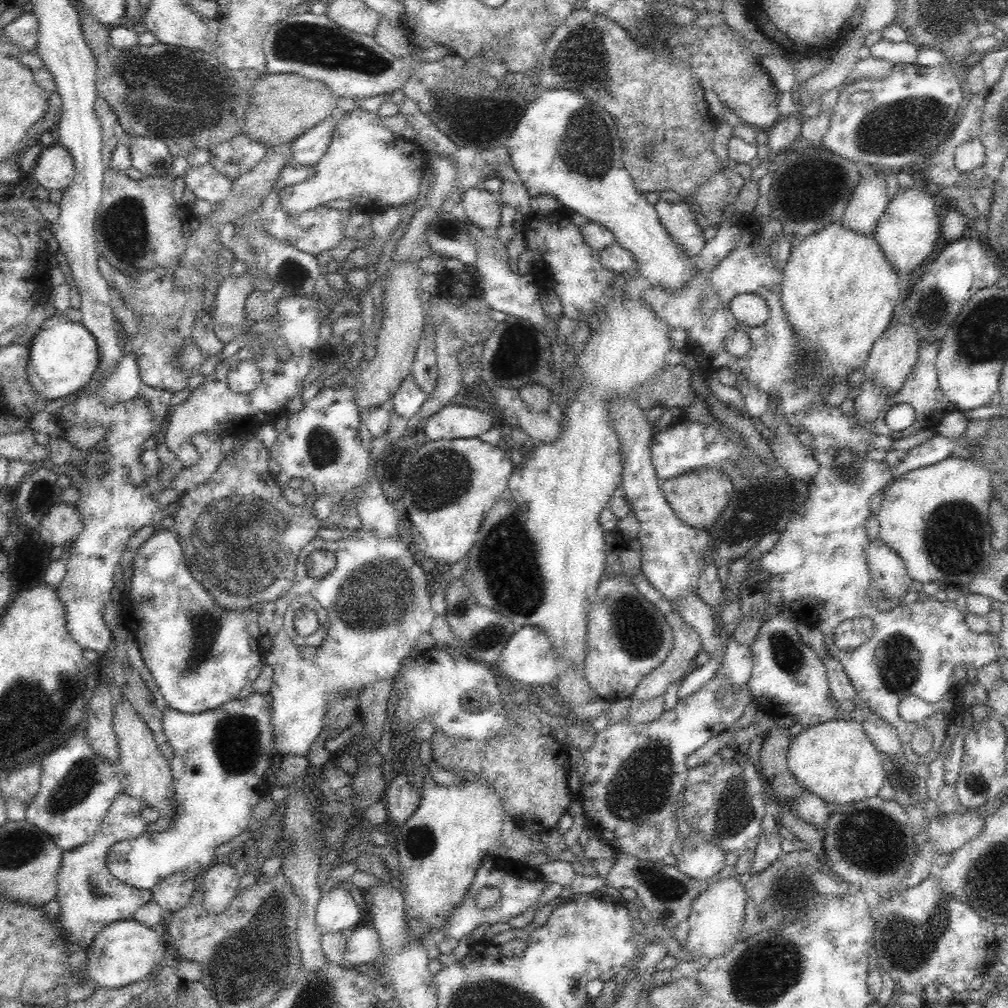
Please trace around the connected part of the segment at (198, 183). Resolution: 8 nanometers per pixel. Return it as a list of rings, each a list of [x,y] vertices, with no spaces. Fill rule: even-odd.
[[[209,162],[202,166],[187,167],[182,177],[196,199],[213,205],[224,202],[232,190],[233,180],[220,174]]]

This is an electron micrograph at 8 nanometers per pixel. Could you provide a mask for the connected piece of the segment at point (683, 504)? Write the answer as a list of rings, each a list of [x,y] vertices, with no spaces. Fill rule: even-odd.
[[[724,468],[690,470],[674,478],[661,482],[661,492],[674,514],[686,524],[698,529],[710,528],[714,520],[722,514],[728,500],[734,498],[732,481],[724,474]]]

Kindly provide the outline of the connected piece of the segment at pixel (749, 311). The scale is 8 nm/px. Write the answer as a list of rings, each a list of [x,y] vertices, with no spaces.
[[[754,293],[738,294],[730,300],[728,308],[738,322],[748,326],[762,326],[768,318],[766,301]]]

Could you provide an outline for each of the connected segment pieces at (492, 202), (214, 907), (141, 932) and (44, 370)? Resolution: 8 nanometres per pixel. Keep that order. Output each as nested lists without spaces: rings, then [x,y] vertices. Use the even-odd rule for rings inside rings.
[[[470,188],[461,196],[466,217],[482,229],[497,230],[501,226],[501,193]]]
[[[214,863],[204,871],[203,905],[208,912],[224,912],[238,892],[239,879],[232,863]]]
[[[120,920],[108,924],[87,947],[86,977],[96,981],[97,988],[120,988],[150,976],[154,970],[158,934],[136,920]]]
[[[56,313],[44,320],[31,342],[26,379],[45,402],[57,398],[69,399],[71,394],[78,394],[89,386],[100,364],[100,356],[94,336],[81,322],[74,322]]]

